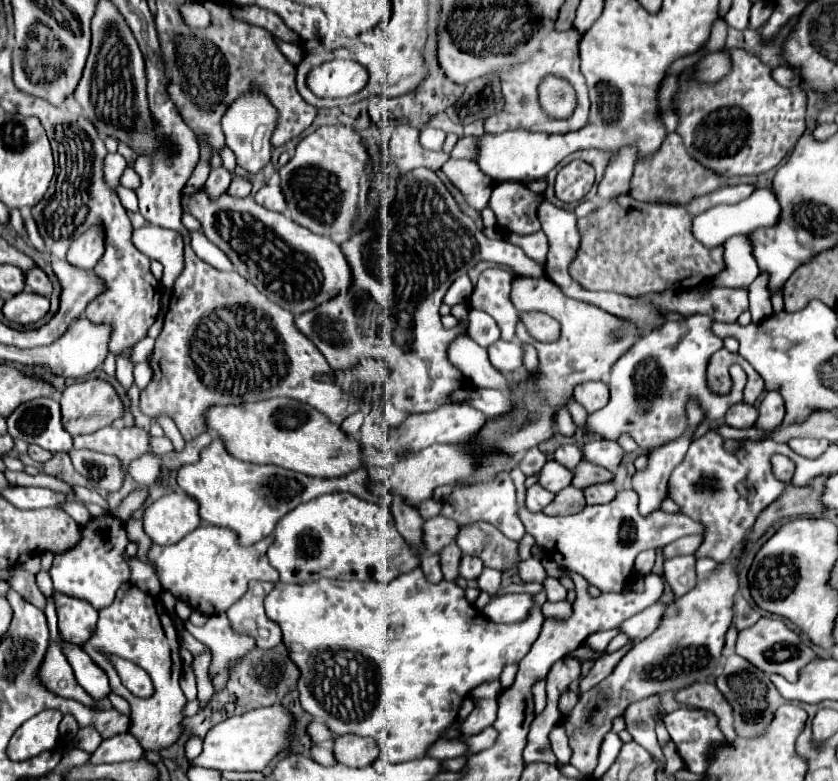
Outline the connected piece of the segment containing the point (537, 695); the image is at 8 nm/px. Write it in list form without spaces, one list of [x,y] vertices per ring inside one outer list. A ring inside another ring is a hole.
[[[543,679],[540,683],[536,683],[536,685],[532,687],[532,693],[534,695],[534,709],[537,715],[542,712],[542,709],[544,709],[544,703],[546,703],[545,686],[546,680]]]

